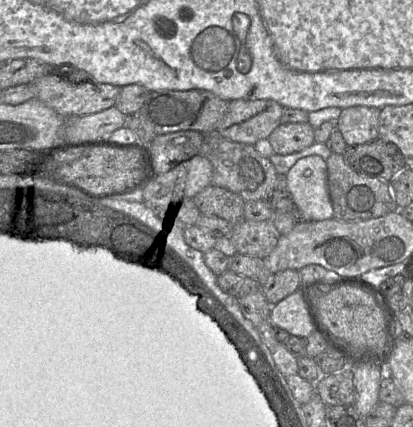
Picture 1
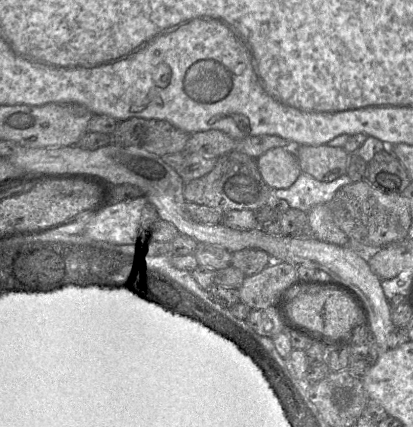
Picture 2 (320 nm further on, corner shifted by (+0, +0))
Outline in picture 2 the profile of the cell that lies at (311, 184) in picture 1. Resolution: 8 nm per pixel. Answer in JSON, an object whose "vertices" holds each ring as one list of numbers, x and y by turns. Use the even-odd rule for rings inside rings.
{"vertices":[[327,204,314,206,307,212,307,218,314,238,337,246,349,242,348,236,335,224]]}

